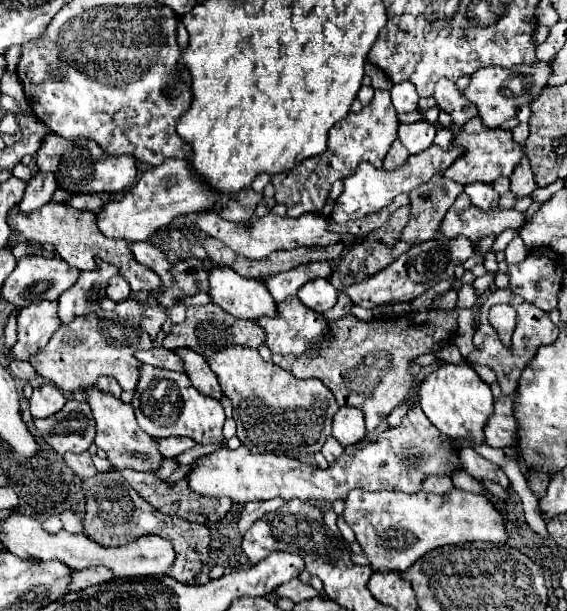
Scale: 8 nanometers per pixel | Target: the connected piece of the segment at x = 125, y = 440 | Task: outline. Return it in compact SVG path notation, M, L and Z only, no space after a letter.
M87 388L85 394L87 402L93 408L93 418L97 422L95 444L107 454L111 466L117 470L137 470L137 472L157 474L163 464L163 454L159 454L159 446L155 446L155 438L145 434L137 424L133 406L117 400L113 394L105 394L95 388Z

